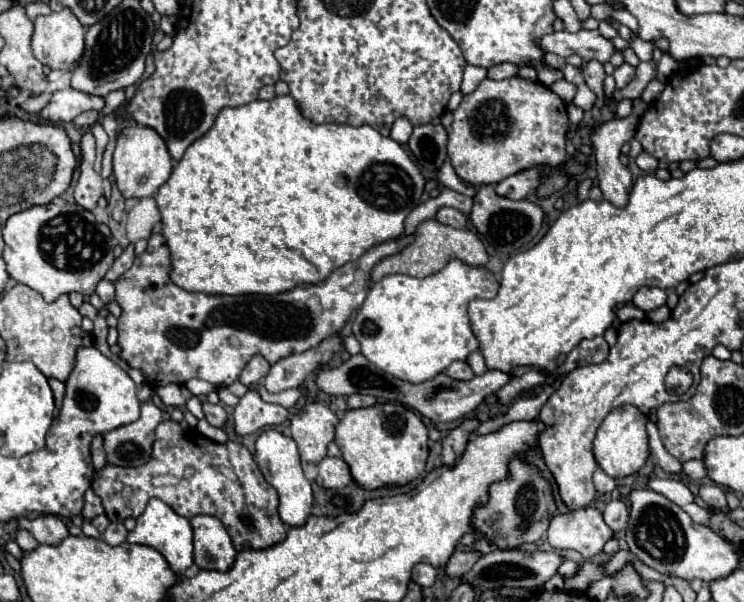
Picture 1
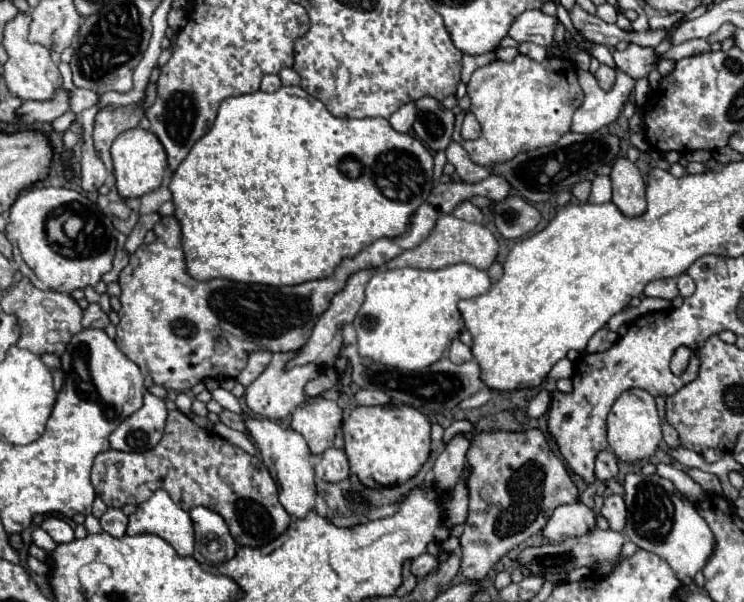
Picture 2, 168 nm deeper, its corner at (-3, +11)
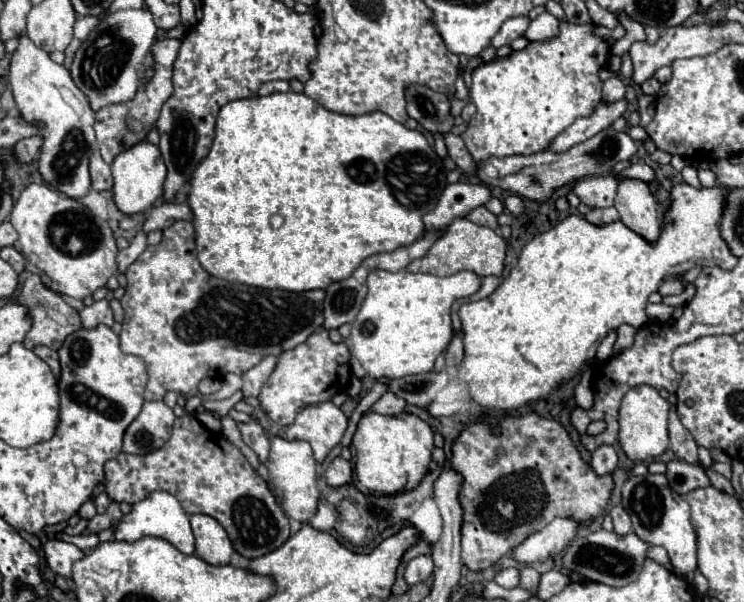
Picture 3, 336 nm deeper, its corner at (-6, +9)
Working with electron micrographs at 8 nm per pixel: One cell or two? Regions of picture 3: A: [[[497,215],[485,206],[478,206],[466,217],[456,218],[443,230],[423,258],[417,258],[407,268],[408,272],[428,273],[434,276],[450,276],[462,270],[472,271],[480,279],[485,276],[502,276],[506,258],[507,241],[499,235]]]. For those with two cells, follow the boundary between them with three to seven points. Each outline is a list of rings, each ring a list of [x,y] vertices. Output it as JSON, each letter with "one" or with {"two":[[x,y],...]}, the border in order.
{"A":{"two":[[464,217],[480,225],[491,227],[496,231]]}}

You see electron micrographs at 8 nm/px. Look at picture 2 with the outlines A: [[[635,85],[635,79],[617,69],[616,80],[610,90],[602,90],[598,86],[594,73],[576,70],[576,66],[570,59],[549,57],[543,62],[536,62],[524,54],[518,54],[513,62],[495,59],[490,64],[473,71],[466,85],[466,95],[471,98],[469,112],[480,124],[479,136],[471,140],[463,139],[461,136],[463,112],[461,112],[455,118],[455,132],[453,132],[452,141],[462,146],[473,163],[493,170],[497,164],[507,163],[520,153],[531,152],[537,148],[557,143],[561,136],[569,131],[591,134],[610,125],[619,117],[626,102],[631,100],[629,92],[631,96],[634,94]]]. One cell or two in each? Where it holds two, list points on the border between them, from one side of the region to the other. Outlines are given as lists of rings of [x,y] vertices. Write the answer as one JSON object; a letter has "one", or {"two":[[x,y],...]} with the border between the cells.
{"A":{"two":[[576,70],[576,80],[582,91],[583,99],[574,110],[570,130]]}}

